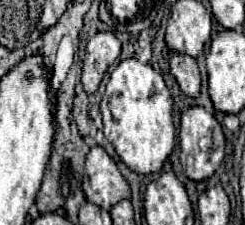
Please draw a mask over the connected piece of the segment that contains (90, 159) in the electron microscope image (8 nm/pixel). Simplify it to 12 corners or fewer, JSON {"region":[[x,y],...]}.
{"region":[[99,145],[87,153],[83,191],[103,209],[131,197]]}

